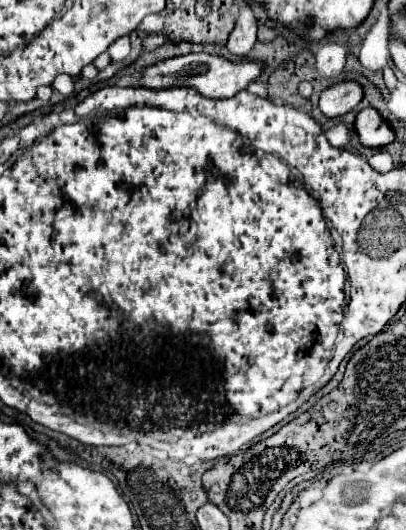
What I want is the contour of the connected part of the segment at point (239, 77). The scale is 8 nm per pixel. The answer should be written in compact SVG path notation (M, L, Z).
M185 54L177 58L163 60L155 66L143 70L143 86L145 88L171 88L171 86L195 86L207 98L227 98L235 96L241 90L247 90L253 80L257 80L263 72L261 60L241 60L231 62L217 54Z

